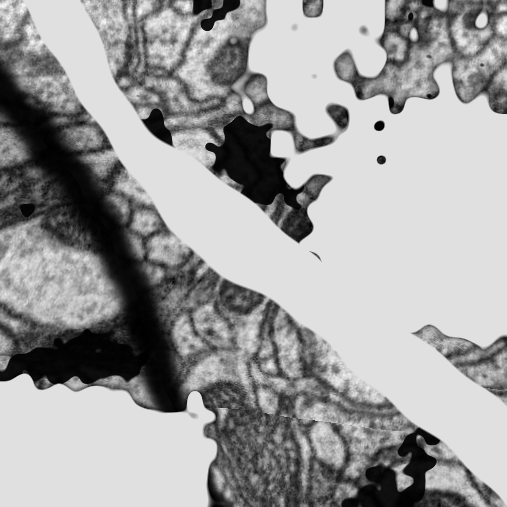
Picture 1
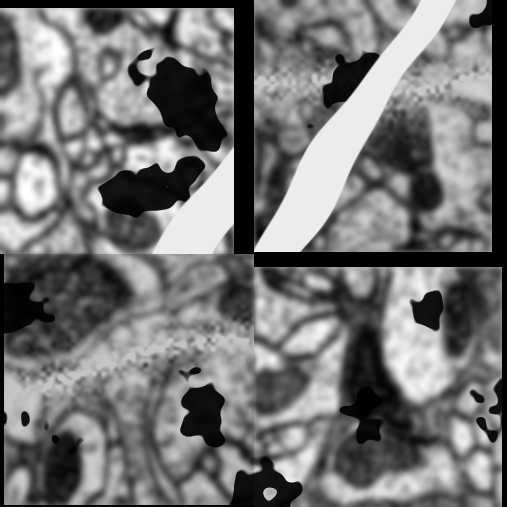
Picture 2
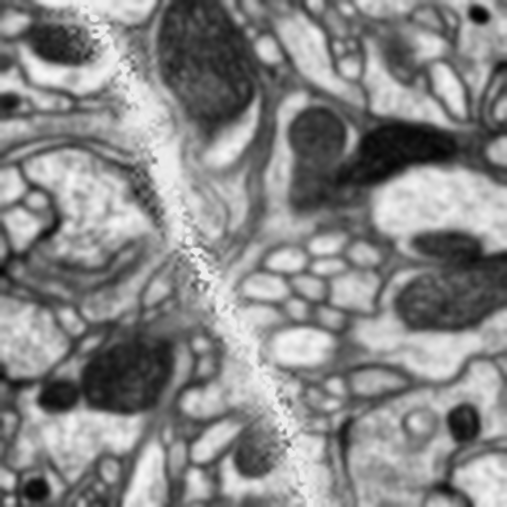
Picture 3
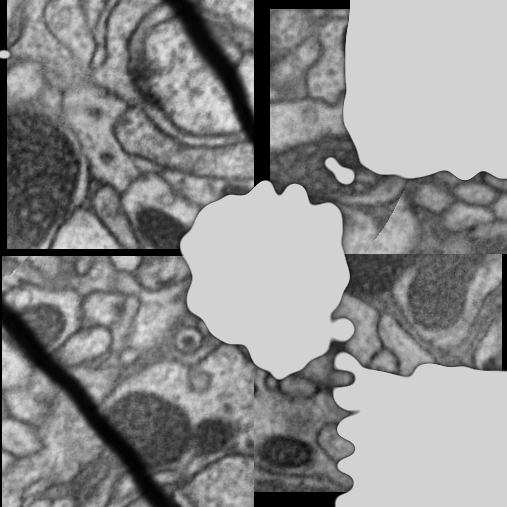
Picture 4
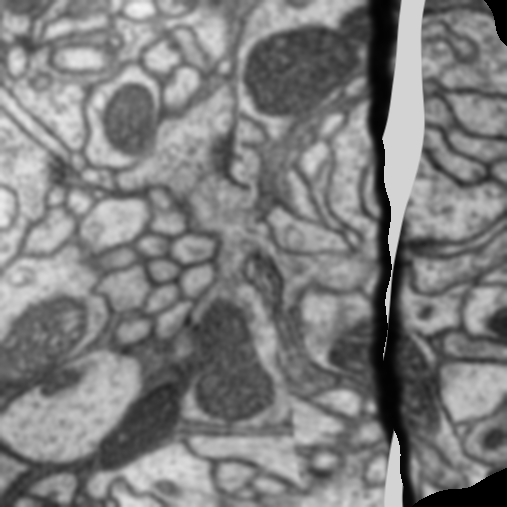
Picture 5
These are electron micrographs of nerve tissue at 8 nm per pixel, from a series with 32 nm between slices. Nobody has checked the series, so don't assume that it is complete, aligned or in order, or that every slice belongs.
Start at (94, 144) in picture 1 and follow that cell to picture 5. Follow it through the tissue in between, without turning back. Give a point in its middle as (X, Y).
(54, 229)

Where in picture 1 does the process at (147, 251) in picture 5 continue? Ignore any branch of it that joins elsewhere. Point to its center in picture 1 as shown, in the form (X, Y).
(142, 220)

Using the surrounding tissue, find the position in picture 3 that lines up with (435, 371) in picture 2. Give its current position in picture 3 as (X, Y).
(394, 219)

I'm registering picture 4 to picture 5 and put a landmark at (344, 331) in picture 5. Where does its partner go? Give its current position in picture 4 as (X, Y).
(20, 113)

